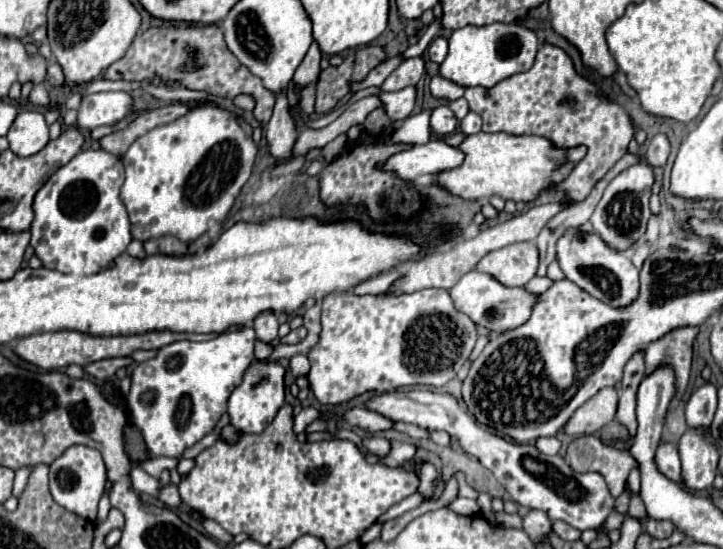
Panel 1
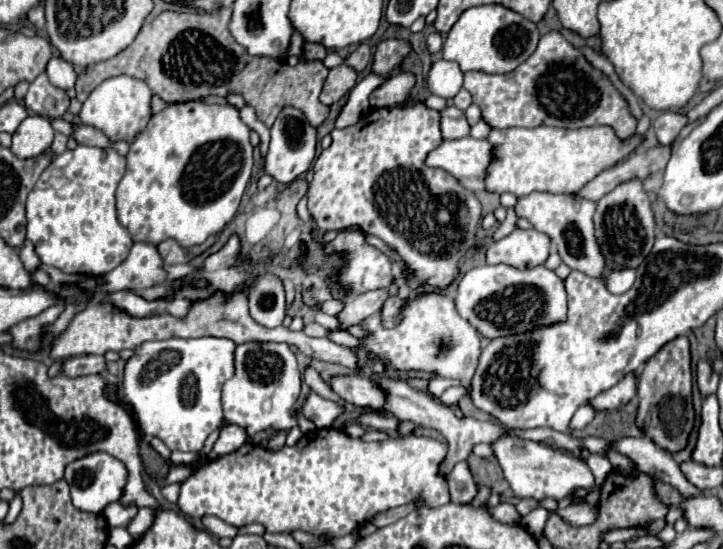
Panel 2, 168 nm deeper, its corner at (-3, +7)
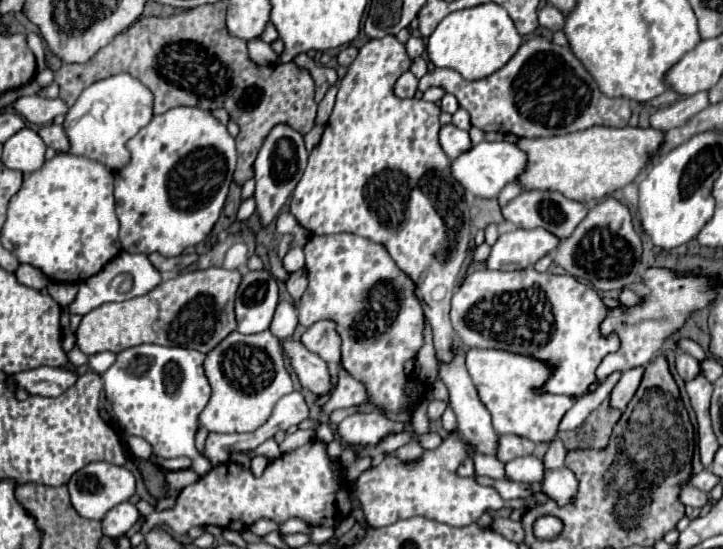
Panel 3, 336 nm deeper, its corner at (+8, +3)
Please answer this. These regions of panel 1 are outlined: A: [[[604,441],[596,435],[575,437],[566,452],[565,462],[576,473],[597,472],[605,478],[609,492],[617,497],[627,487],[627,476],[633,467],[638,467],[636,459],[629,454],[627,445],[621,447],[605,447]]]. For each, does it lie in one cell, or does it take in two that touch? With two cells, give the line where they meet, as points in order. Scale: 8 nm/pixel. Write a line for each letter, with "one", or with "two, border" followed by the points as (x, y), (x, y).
A: one

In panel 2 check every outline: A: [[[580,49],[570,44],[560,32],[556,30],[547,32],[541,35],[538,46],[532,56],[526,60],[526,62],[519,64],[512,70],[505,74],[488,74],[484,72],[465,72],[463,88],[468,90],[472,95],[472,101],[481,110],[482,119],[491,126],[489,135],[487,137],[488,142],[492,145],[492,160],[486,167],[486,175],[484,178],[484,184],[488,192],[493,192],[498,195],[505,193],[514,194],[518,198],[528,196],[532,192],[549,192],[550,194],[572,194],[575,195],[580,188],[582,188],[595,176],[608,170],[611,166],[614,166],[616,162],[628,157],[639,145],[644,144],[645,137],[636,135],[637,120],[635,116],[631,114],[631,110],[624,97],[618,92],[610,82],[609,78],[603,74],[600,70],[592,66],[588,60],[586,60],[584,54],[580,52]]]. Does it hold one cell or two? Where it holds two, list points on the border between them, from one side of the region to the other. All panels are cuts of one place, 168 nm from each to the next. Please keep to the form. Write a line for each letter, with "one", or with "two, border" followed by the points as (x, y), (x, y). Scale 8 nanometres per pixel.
A: two, border (491, 128), (537, 125), (574, 128), (607, 125), (620, 139), (635, 135)

